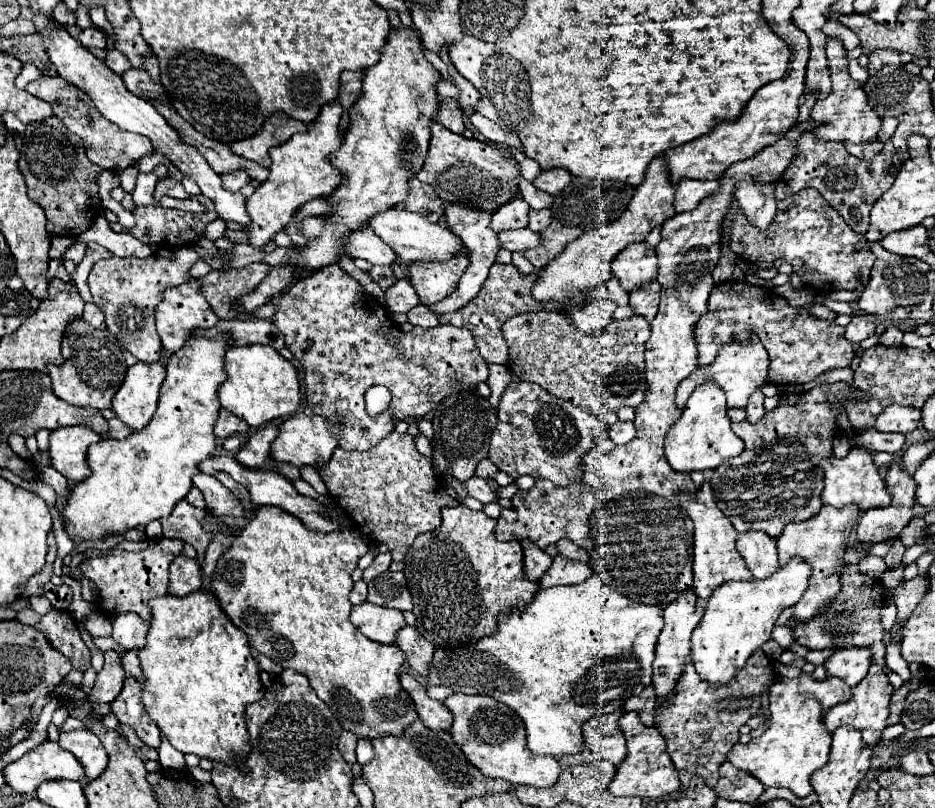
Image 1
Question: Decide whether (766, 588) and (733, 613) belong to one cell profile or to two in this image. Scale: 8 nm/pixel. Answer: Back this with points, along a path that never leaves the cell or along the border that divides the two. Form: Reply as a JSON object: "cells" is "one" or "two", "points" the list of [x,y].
{"cells":"one","points":[[749,599]]}

